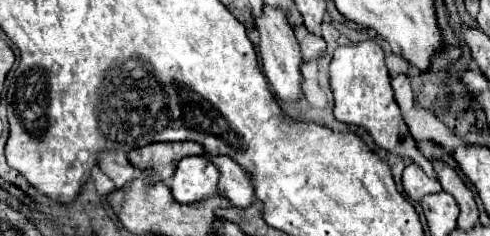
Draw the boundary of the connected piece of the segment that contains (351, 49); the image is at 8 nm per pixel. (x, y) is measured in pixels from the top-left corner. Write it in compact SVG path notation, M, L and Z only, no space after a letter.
M361 41L357 45L339 47L331 59L329 75L331 75L329 85L333 91L333 113L339 121L353 123L367 129L379 147L403 157L405 161L421 165L427 171L427 175L437 179L433 173L431 161L423 157L423 153L417 149L415 139L411 137L403 121L399 105L395 103L395 97L393 97L391 77L385 67L383 49L375 41Z

